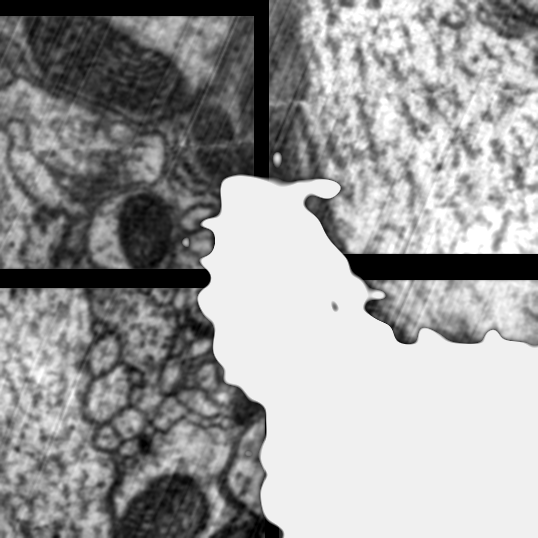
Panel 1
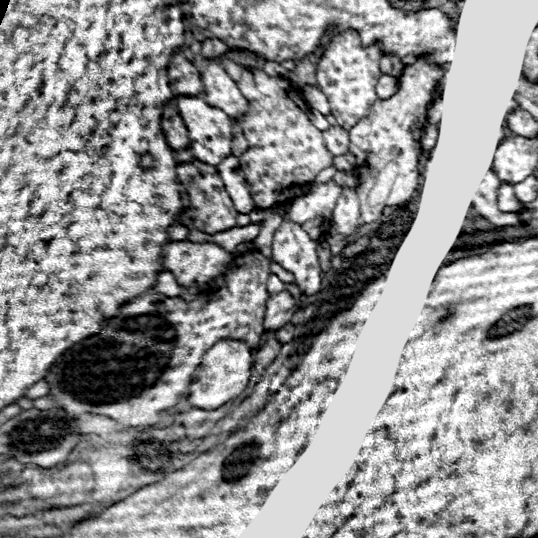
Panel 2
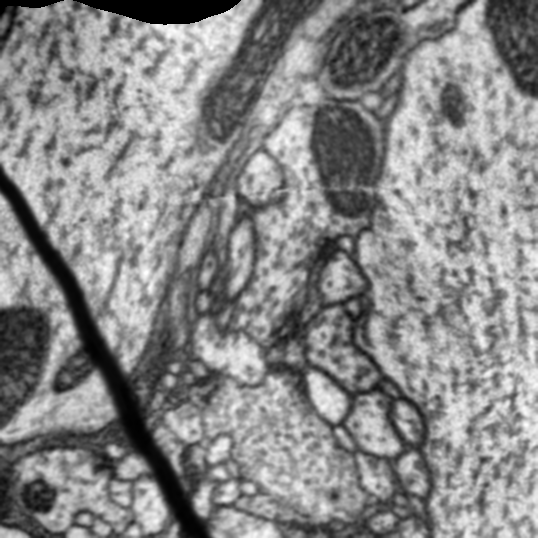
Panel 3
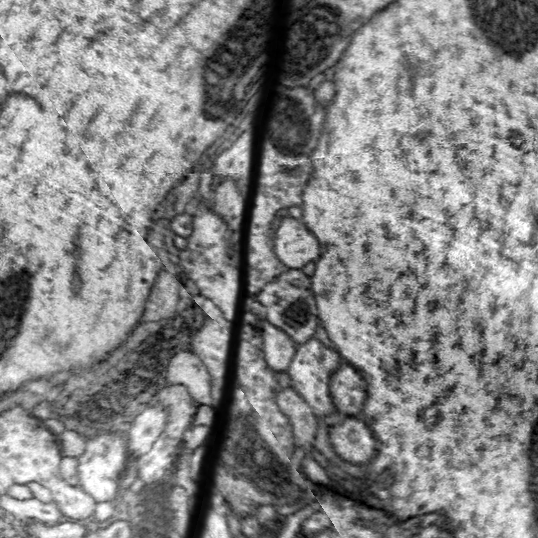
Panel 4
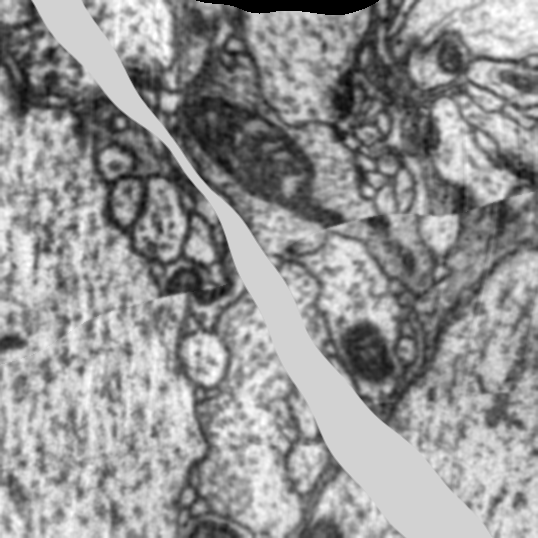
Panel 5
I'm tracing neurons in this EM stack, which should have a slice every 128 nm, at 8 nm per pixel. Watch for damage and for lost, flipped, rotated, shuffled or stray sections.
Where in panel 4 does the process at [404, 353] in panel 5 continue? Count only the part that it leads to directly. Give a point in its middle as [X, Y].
[181, 226]

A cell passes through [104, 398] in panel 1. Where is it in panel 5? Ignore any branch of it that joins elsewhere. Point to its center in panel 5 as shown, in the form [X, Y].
[160, 228]

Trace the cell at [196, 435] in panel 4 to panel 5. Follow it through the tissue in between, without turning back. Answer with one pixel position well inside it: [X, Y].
[386, 164]

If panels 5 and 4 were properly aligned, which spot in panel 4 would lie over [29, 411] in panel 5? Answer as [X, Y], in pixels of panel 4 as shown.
[513, 190]

